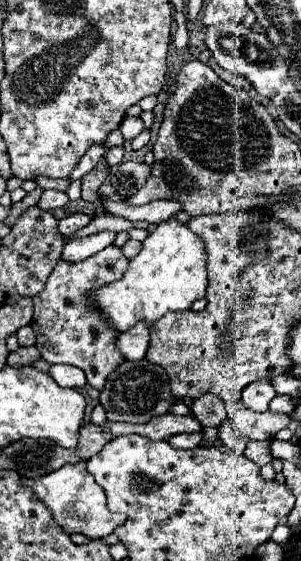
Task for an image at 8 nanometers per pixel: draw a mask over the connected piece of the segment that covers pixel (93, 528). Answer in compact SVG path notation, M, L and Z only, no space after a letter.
M85 462L61 466L59 470L37 478L37 482L25 480L25 484L31 486L33 492L37 494L37 498L43 500L51 508L55 522L67 534L79 532L79 534L85 534L87 538L103 538L103 536L109 536L127 518L125 514L115 514L107 508L105 492L97 486L95 478L85 470Z

